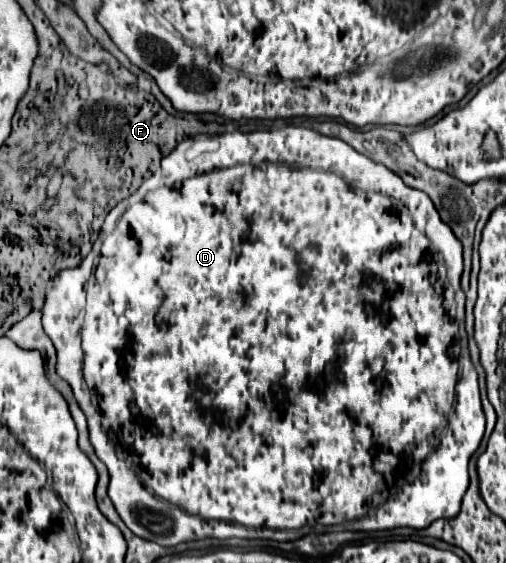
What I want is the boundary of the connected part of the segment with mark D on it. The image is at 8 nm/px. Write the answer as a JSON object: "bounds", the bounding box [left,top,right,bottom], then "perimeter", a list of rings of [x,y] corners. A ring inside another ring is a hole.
{"bounds":[42,126,486,546],"perimeter":[[[288,126],[288,128],[252,132],[232,132],[232,134],[220,134],[220,136],[202,134],[202,136],[194,136],[194,138],[180,142],[178,148],[162,160],[158,174],[154,174],[154,176],[160,176],[158,188],[150,190],[144,196],[144,200],[130,206],[126,210],[124,218],[120,220],[120,224],[116,226],[116,230],[104,240],[98,266],[96,266],[98,252],[94,246],[94,252],[88,254],[76,270],[62,272],[58,276],[58,280],[54,282],[54,286],[48,286],[42,322],[44,322],[46,334],[50,336],[50,340],[56,346],[56,352],[58,352],[56,370],[64,380],[70,382],[80,408],[88,416],[94,414],[96,406],[100,408],[102,425],[101,415],[100,424],[96,424],[96,416],[87,418],[89,438],[94,444],[98,458],[108,466],[108,472],[110,472],[108,494],[114,502],[116,512],[120,514],[124,524],[136,536],[140,536],[144,540],[156,542],[160,546],[178,546],[180,542],[202,540],[202,538],[226,540],[226,538],[234,538],[234,536],[236,538],[270,538],[270,536],[274,536],[274,540],[278,540],[278,534],[280,534],[280,538],[282,536],[286,538],[288,532],[284,532],[284,530],[298,530],[304,526],[308,526],[308,528],[340,526],[342,530],[364,530],[364,532],[388,530],[388,528],[400,528],[400,526],[422,530],[422,528],[428,528],[438,518],[454,518],[460,512],[460,502],[468,488],[468,462],[470,462],[470,456],[480,446],[480,440],[484,436],[484,424],[486,424],[484,412],[482,412],[478,374],[474,370],[474,366],[470,362],[470,354],[468,354],[468,338],[466,338],[466,330],[464,330],[464,320],[456,318],[456,314],[454,316],[450,314],[450,310],[456,310],[456,306],[458,306],[456,296],[462,296],[462,292],[458,290],[460,274],[462,274],[462,244],[454,236],[454,232],[440,220],[432,200],[424,192],[412,190],[410,186],[406,186],[402,182],[402,178],[398,174],[394,174],[392,170],[388,170],[382,164],[372,162],[370,158],[362,156],[360,152],[352,150],[342,140],[322,136],[320,132],[316,131],[316,128]]]}

